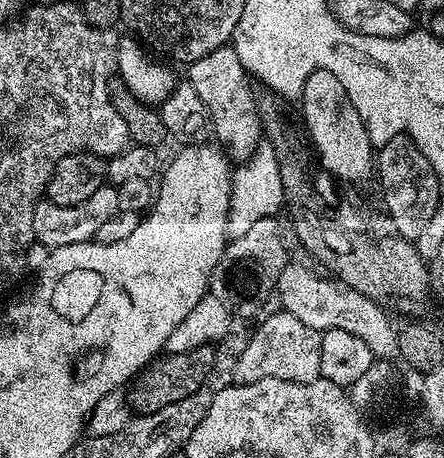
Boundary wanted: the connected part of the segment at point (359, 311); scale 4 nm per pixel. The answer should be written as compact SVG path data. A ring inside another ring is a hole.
M296 262L286 264L283 274L279 274L279 282L275 289L276 299L281 299L280 307L299 318L299 322L311 326L316 332L348 330L350 334L363 338L367 346L371 346L378 361L392 361L392 356L398 355L398 329L393 328L388 314L385 313L386 309L371 298L359 294L359 290L351 290L351 286L347 286L341 280L317 272L308 272L303 265Z

